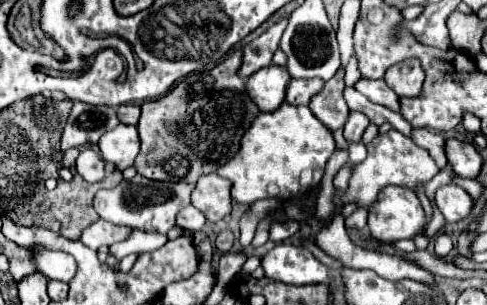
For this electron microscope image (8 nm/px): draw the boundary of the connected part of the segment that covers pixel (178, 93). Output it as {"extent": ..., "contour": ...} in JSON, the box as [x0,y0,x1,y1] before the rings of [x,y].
{"extent":[134,50,258,184],"contour":[[[232,50],[212,70],[194,72],[194,74],[182,78],[166,96],[158,98],[158,100],[146,100],[142,104],[142,116],[138,122],[142,146],[140,146],[140,154],[134,162],[136,172],[140,176],[152,178],[152,180],[164,180],[164,182],[194,184],[202,174],[216,172],[218,166],[222,166],[236,154],[240,136],[246,132],[246,128],[258,114],[256,104],[252,104],[244,92],[244,80],[236,76],[240,60],[242,60],[242,52]]]}

